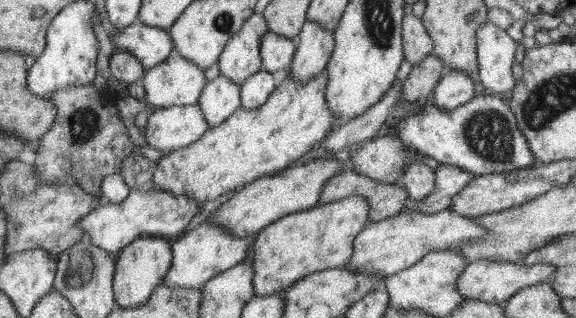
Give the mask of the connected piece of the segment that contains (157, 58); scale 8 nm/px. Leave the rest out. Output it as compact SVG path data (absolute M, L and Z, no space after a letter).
M137 20L127 28L114 31L114 52L131 52L144 68L162 64L174 52L174 40L166 29L146 26Z

